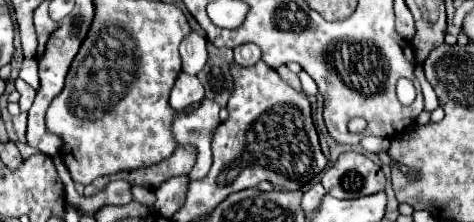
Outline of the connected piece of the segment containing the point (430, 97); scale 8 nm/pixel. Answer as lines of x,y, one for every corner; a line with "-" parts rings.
420,65
416,67
416,79
418,79
420,85
422,85
422,93
424,93
424,109
426,109
426,111
434,111
434,109
438,107
438,99
436,99
436,93
434,93
432,85
426,81
424,71
422,71

